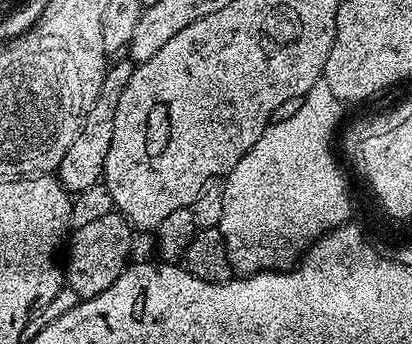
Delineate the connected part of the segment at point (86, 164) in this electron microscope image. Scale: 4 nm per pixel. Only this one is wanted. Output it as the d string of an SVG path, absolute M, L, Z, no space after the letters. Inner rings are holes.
M123 58L109 65L106 77L100 86L100 94L96 94L96 102L85 118L82 129L72 138L72 146L68 146L68 154L56 169L58 180L73 194L80 190L88 190L88 186L96 186L103 179L104 162L108 158L108 146L112 146L112 122L116 118L116 102L120 102L120 94L124 86L128 86L128 78L132 78L135 65Z

